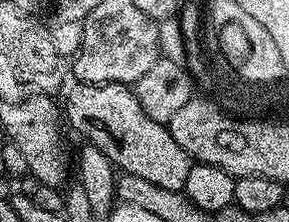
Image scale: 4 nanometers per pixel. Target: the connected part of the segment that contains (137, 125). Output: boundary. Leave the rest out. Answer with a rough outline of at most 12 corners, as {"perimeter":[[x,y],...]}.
{"perimeter":[[118,80],[63,114],[118,171],[184,191],[189,153]]}

